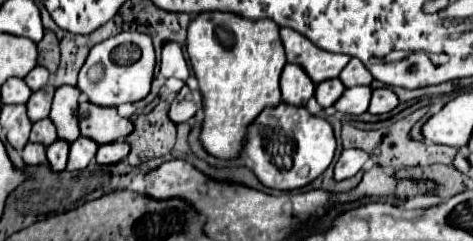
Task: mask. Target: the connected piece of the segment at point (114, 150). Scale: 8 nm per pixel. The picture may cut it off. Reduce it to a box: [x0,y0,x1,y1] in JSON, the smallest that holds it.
[97,140,129,164]

